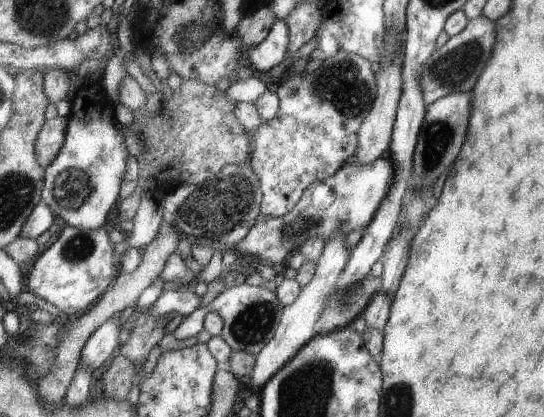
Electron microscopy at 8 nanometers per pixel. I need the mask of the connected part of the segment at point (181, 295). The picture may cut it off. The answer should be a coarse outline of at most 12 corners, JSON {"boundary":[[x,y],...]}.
{"boundary":[[163,291],[147,313],[179,318],[195,312],[202,297],[189,291]]}

